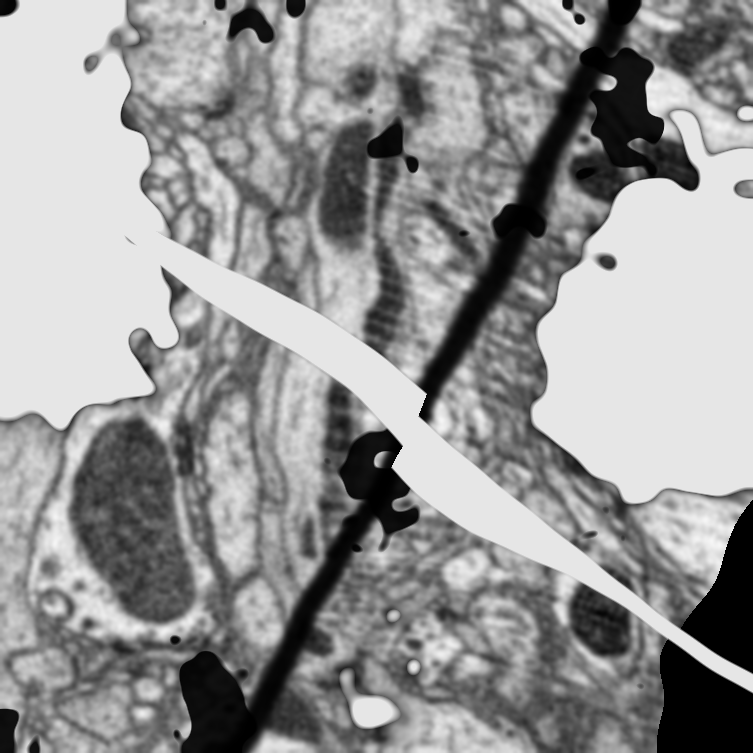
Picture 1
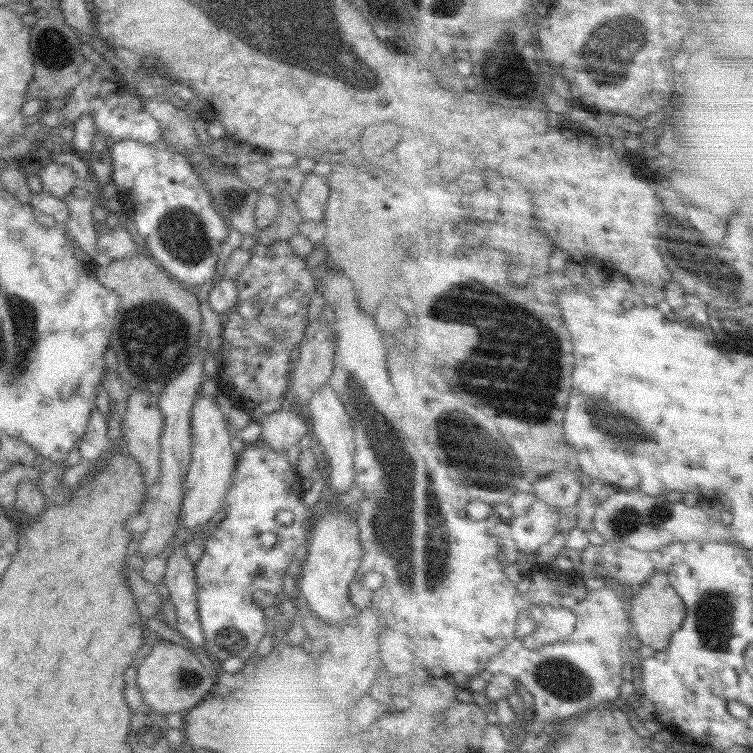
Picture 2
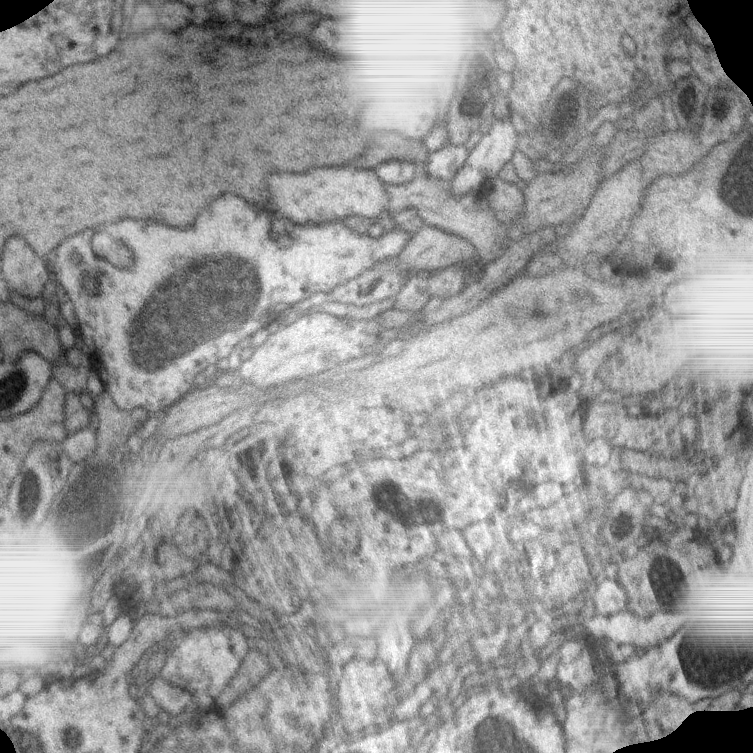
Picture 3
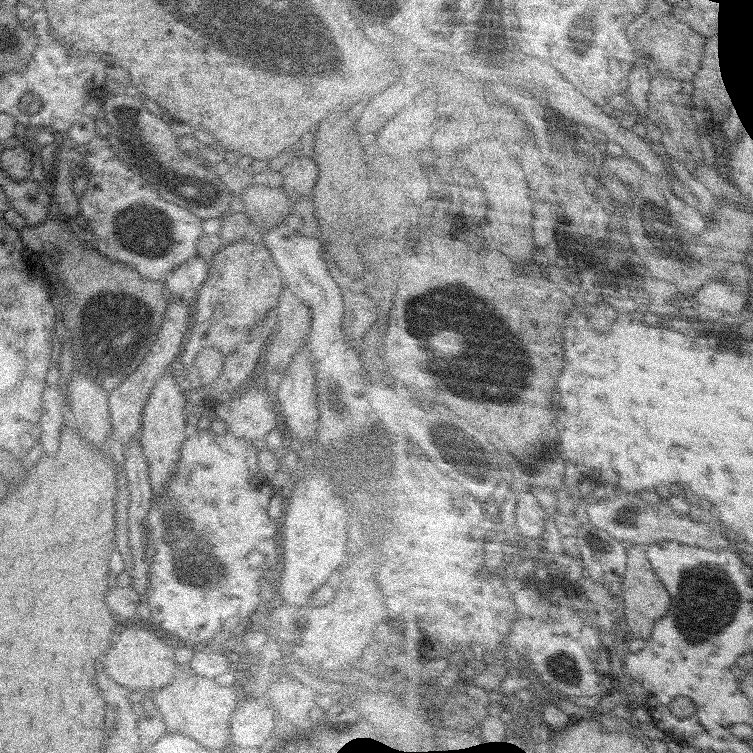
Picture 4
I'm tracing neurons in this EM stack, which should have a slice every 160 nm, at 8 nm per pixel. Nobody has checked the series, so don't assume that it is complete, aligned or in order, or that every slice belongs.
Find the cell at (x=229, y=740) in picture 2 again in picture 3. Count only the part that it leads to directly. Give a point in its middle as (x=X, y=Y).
(x=16, y=333)

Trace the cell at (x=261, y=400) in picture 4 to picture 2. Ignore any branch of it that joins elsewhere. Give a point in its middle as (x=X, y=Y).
(x=283, y=429)

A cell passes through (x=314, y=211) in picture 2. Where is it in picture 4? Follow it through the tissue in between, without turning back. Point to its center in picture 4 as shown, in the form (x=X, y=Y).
(x=300, y=178)

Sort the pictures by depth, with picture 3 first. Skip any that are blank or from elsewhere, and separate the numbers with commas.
3, 1, 4, 2

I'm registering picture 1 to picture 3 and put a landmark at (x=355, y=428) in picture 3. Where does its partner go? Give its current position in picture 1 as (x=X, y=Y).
(x=352, y=420)

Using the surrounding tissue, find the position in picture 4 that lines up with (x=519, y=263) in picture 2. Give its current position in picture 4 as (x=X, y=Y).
(x=497, y=266)

